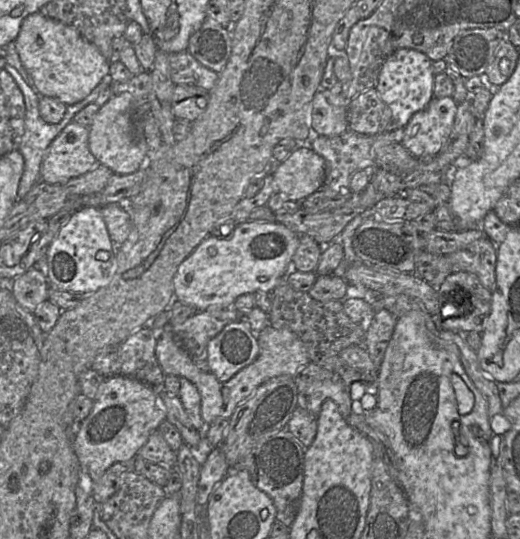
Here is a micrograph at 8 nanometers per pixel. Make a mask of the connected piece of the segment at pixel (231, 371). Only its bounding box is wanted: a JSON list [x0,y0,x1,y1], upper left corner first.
[206,321,259,382]

